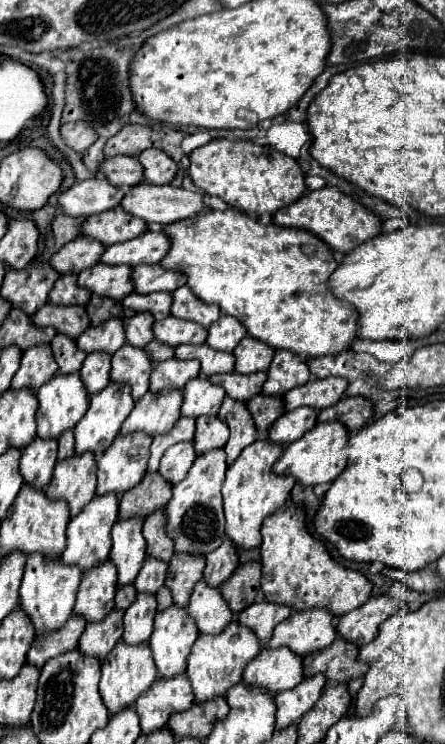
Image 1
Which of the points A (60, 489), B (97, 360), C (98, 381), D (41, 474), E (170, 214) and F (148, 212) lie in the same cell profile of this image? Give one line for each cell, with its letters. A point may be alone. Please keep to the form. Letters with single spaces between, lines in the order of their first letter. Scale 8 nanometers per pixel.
A
B C
D
E F

